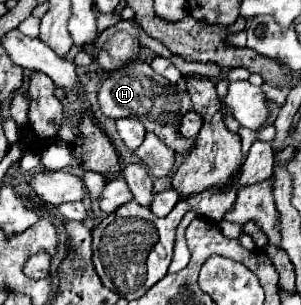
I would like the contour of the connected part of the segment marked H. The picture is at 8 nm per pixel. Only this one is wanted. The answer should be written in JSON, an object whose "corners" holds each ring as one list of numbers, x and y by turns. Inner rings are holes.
{"corners":[[128,63,126,67,114,71,100,87,98,91,100,109,106,117,120,119,120,117,134,117,144,123,146,131,156,133,170,149,176,151,176,155,188,153,194,147,192,139,186,139,184,135,178,135,178,121,182,121,182,115,192,109,190,95,186,93,186,87,182,81,170,83,162,75,156,75,148,63]]}

